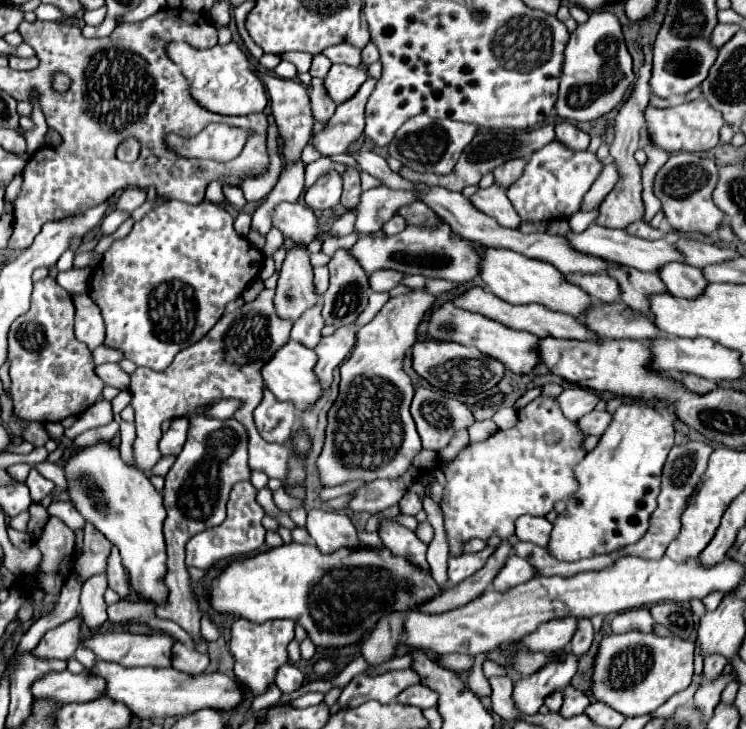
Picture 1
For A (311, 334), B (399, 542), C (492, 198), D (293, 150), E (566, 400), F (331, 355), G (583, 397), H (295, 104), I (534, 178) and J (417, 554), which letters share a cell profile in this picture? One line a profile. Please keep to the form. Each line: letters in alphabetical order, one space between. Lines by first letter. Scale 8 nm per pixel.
A
B J
C
D H
E G
F
I

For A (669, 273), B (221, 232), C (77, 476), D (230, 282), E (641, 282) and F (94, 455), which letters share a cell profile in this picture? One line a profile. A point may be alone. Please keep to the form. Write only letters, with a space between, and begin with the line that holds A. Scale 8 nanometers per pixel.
A
B D
C F
E

